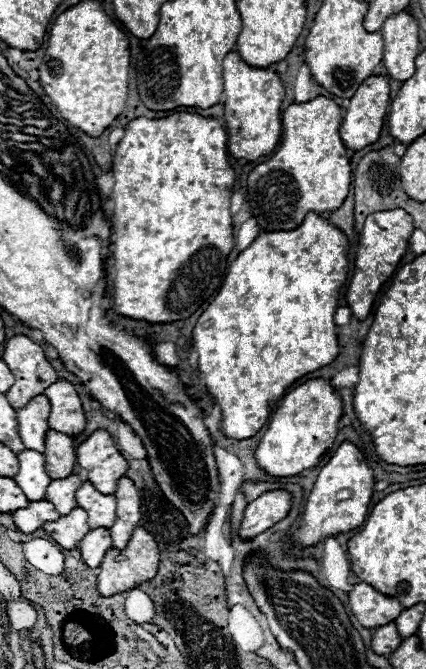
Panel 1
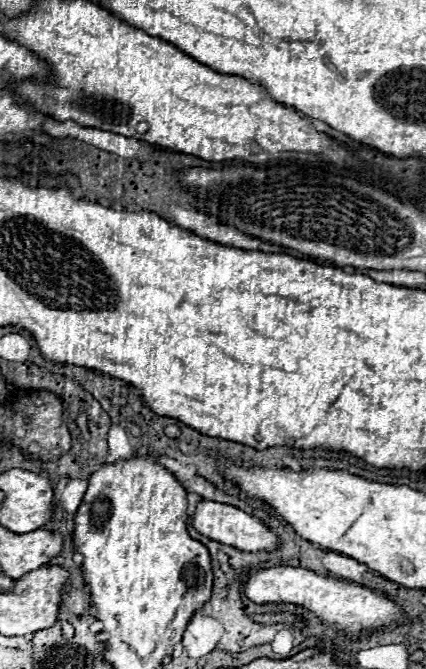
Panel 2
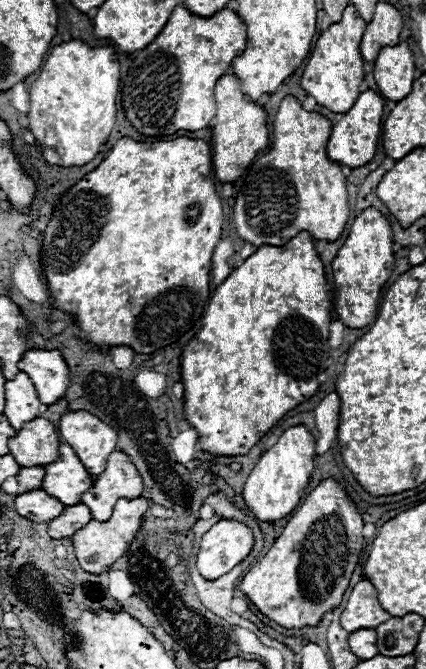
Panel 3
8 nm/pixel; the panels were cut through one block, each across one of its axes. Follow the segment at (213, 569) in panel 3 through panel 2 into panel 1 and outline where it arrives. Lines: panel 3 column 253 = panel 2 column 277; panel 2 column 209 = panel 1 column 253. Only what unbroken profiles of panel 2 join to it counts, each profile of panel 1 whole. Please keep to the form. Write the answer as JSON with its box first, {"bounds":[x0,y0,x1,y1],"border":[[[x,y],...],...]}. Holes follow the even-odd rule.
{"bounds":[240,490,292,538],"border":[[[272,490],[272,492],[264,492],[262,496],[258,496],[256,500],[252,500],[246,510],[244,510],[244,518],[240,524],[240,536],[252,538],[258,536],[260,532],[272,528],[274,524],[278,524],[280,520],[284,520],[288,516],[292,508],[292,494],[286,490]]]}

